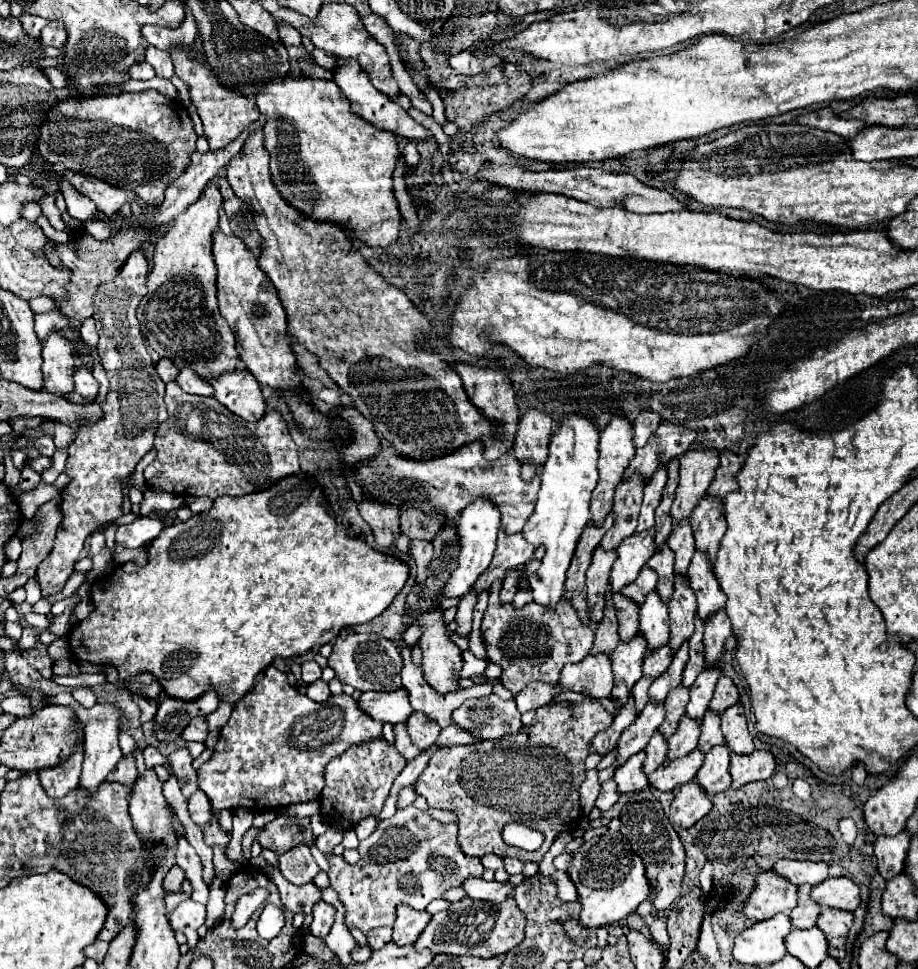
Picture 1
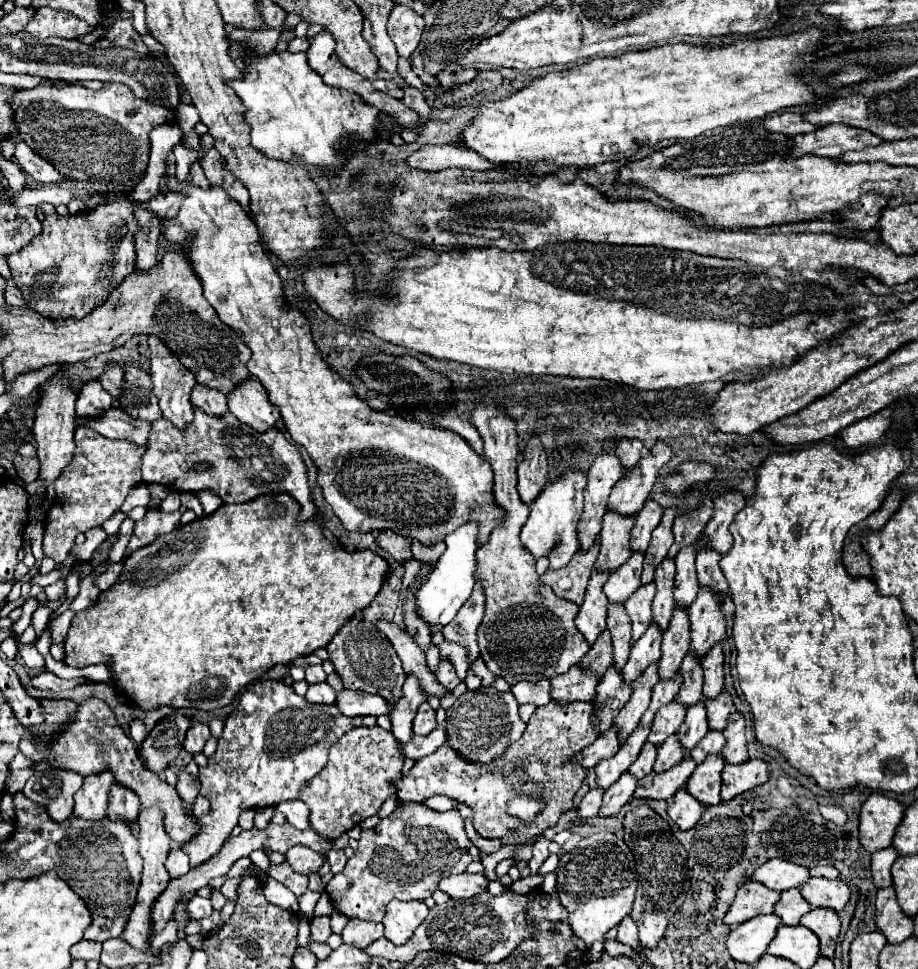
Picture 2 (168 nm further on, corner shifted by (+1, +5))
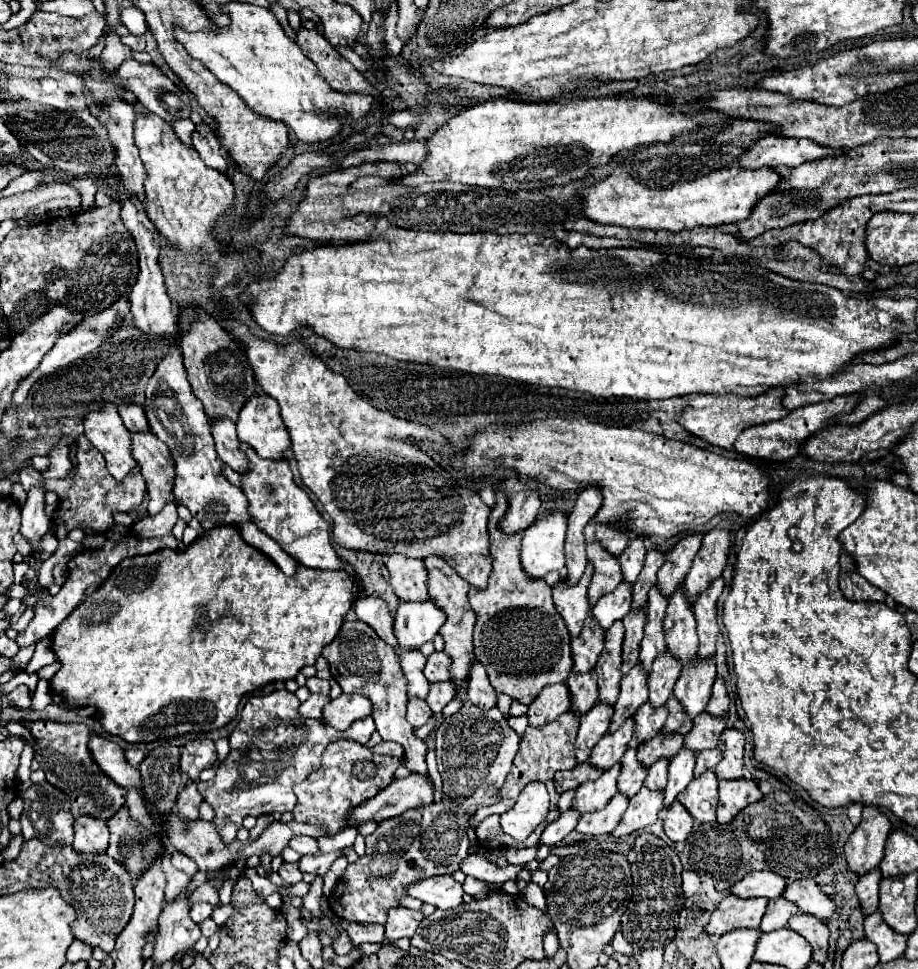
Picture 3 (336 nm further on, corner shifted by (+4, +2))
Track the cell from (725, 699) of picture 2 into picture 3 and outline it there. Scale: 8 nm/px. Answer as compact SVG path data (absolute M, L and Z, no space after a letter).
M699 714L693 720L693 728L691 732L685 736L683 744L685 748L693 750L695 754L709 750L709 748L717 748L719 736L725 730L725 718L709 718L709 714Z

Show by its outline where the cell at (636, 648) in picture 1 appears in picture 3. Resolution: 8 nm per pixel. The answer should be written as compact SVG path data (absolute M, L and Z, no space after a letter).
M597 702L583 718L579 726L579 734L575 740L575 758L577 764L583 764L589 754L593 752L593 746L603 738L603 734L609 728L613 716L613 708L605 706L603 702Z

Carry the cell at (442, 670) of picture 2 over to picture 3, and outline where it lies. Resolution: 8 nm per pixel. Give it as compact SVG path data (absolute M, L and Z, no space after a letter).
M439 682L437 686L431 686L425 700L431 706L431 710L435 714L439 714L453 700L453 694L455 694L455 690L453 690L453 686L449 686L449 682Z

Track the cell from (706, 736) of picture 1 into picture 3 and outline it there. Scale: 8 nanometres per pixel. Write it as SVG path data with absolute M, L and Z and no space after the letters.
M703 750L697 754L697 766L695 766L695 778L699 778L703 772L715 768L721 762L723 754L719 750Z

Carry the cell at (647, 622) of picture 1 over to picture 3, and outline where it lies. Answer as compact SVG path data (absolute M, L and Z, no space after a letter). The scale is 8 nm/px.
M641 664L633 666L633 670L621 680L621 692L613 706L615 714L611 718L611 726L607 732L613 732L623 726L623 722L647 702L647 674L641 670Z

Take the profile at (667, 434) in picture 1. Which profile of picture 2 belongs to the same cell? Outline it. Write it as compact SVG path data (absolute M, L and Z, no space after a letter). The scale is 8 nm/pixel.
M656 441L648 457L642 457L614 485L608 499L608 509L614 509L622 515L638 513L644 501L650 497L652 485L658 479L658 471L670 461L670 457L672 457L672 447L666 441Z

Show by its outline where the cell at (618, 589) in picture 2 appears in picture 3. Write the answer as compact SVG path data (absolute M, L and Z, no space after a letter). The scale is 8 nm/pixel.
M619 584L617 590L605 594L605 598L601 598L597 606L593 606L591 618L597 622L601 630L607 630L615 620L623 620L629 614L629 610L631 610L631 586Z

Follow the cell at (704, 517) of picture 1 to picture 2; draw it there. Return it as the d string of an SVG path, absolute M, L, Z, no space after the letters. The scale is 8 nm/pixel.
M700 549L696 555L696 573L700 585L706 585L718 593L728 593L728 583L720 571L720 553L714 549Z

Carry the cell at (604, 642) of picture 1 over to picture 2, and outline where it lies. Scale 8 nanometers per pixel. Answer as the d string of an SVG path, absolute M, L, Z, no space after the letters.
M604 629L596 643L590 647L590 651L584 655L584 659L580 661L582 667L590 669L590 671L596 671L598 675L602 675L608 665L612 665L612 637L610 637L610 631Z

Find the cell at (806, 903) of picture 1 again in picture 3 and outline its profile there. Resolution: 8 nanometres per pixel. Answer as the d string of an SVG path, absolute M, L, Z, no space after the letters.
M777 898L777 900L769 900L769 906L767 906L767 912L763 916L763 922L761 922L761 932L771 932L771 930L779 930L779 928L785 928L787 926L787 920L791 916L799 914L799 908L785 900L785 898Z

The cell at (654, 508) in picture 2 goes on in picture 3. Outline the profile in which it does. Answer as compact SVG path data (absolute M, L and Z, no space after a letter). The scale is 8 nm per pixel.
M631 538L627 548L623 550L619 564L621 564L621 572L623 572L623 582L627 584L635 584L641 568L643 568L643 562L645 562L645 546L643 546L643 538Z

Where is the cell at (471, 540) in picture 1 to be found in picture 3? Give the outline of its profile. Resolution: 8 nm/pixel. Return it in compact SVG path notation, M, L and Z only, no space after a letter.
M401 602L395 614L393 632L399 648L409 652L421 648L425 642L433 640L445 622L443 610L429 602Z

